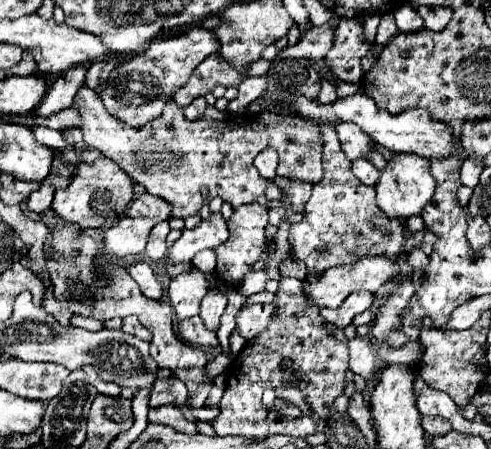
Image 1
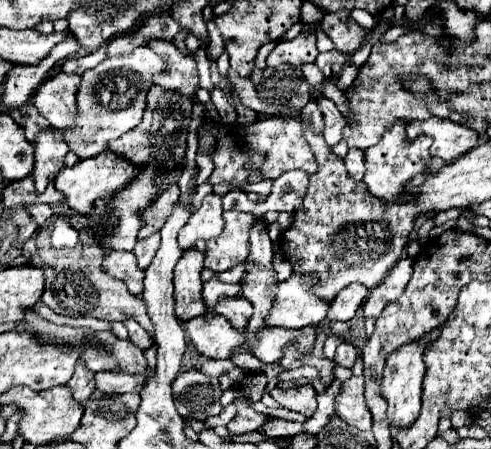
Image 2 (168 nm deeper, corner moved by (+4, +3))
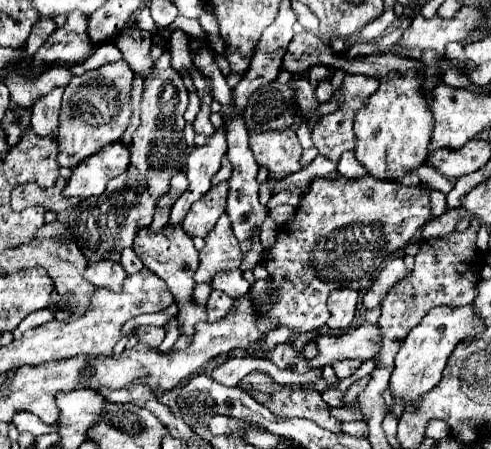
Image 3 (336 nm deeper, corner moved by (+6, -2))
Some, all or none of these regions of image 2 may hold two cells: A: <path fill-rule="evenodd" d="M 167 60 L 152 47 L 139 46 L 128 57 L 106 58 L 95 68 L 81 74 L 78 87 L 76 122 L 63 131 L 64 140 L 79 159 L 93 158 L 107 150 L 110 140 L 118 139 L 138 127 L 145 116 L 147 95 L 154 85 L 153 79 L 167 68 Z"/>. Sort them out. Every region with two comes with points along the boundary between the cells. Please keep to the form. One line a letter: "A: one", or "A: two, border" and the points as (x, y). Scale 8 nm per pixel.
A: one

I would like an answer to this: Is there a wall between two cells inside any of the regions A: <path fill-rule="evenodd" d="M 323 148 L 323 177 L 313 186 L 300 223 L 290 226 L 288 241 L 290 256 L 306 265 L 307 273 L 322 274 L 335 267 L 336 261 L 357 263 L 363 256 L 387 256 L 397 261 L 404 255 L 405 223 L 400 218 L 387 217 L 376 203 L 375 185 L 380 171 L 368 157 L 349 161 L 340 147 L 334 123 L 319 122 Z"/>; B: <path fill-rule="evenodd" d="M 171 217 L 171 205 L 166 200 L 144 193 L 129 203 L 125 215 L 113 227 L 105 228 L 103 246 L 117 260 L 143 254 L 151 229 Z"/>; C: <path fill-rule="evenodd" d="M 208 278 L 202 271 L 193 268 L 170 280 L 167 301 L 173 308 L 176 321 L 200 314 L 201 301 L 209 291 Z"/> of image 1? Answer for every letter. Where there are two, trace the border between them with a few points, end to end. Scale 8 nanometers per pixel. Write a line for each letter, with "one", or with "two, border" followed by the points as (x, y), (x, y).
A: two, border (352, 162), (350, 169), (353, 174), (365, 184), (374, 186)
B: one
C: one

